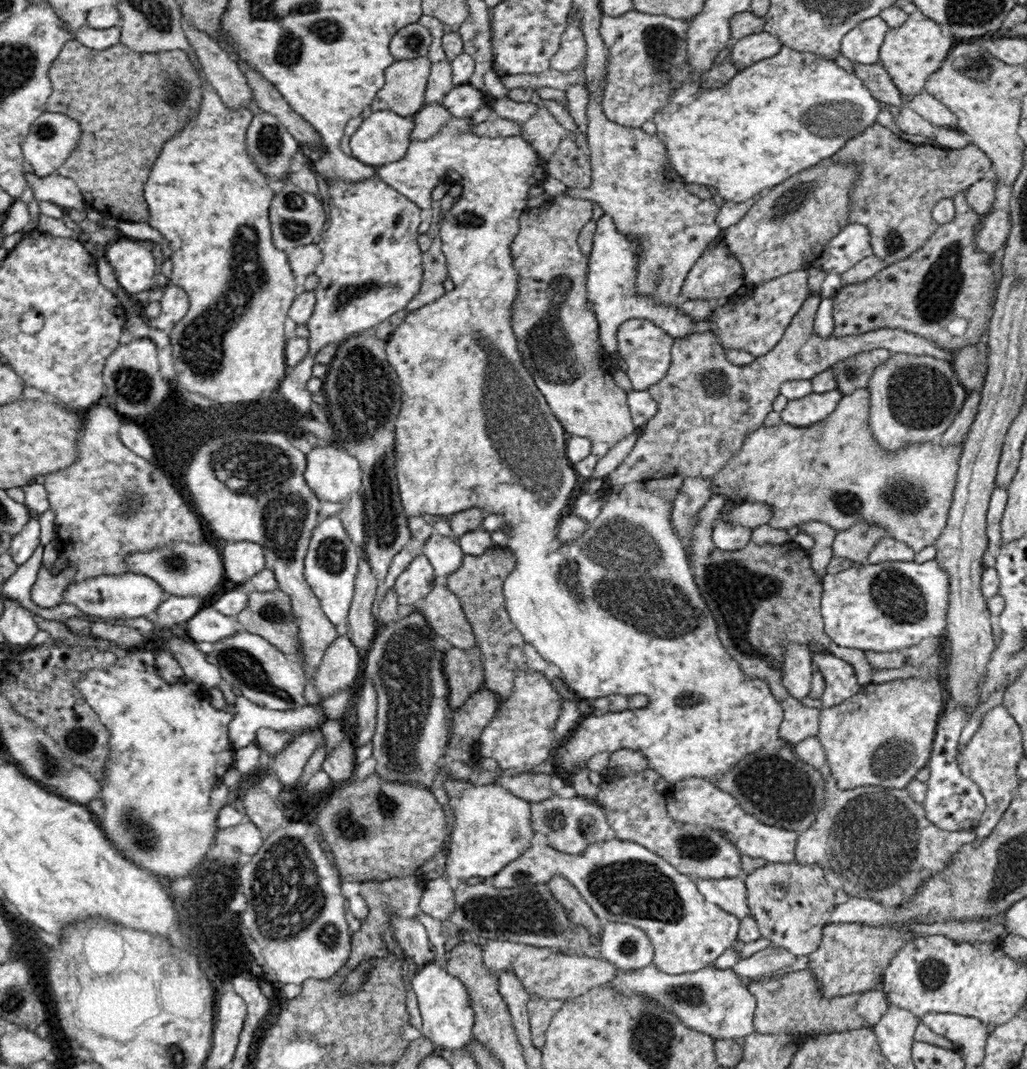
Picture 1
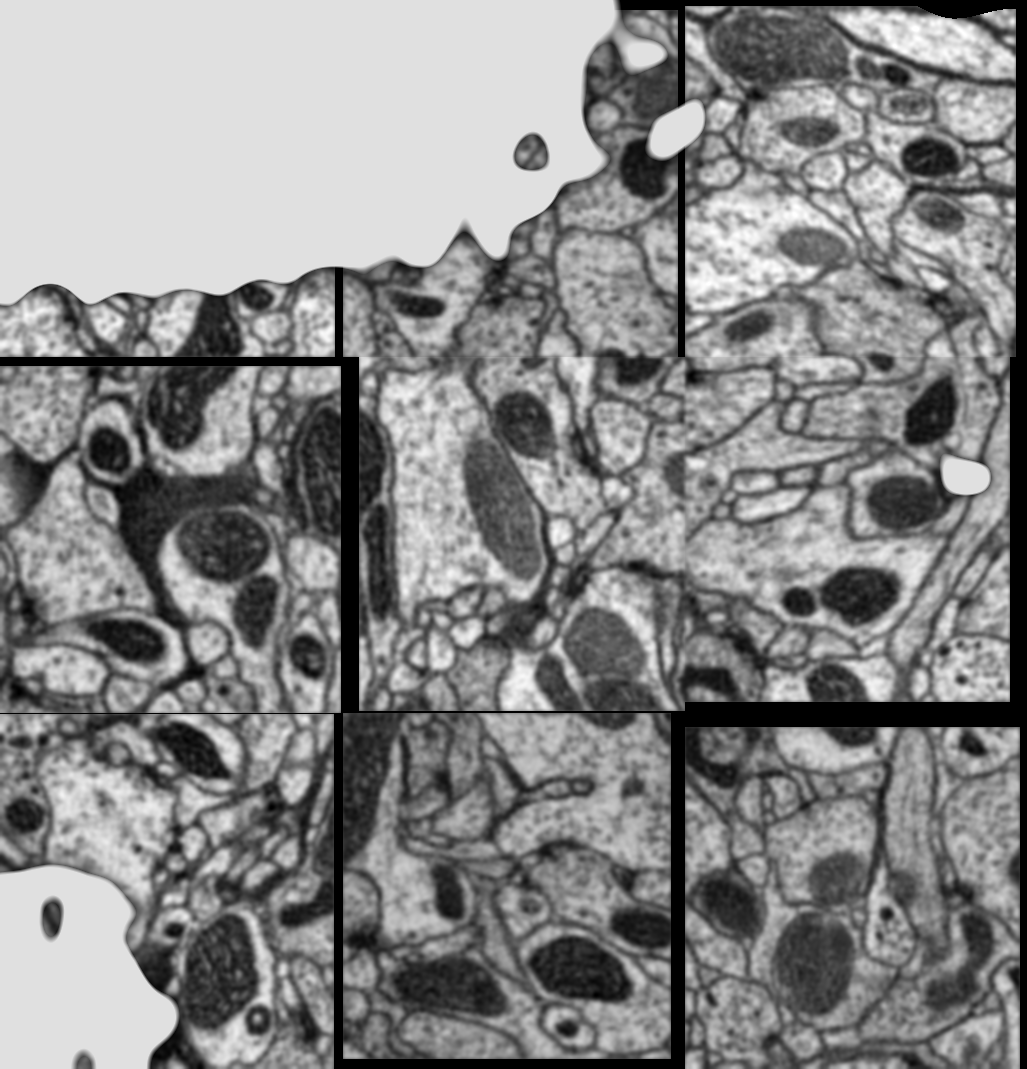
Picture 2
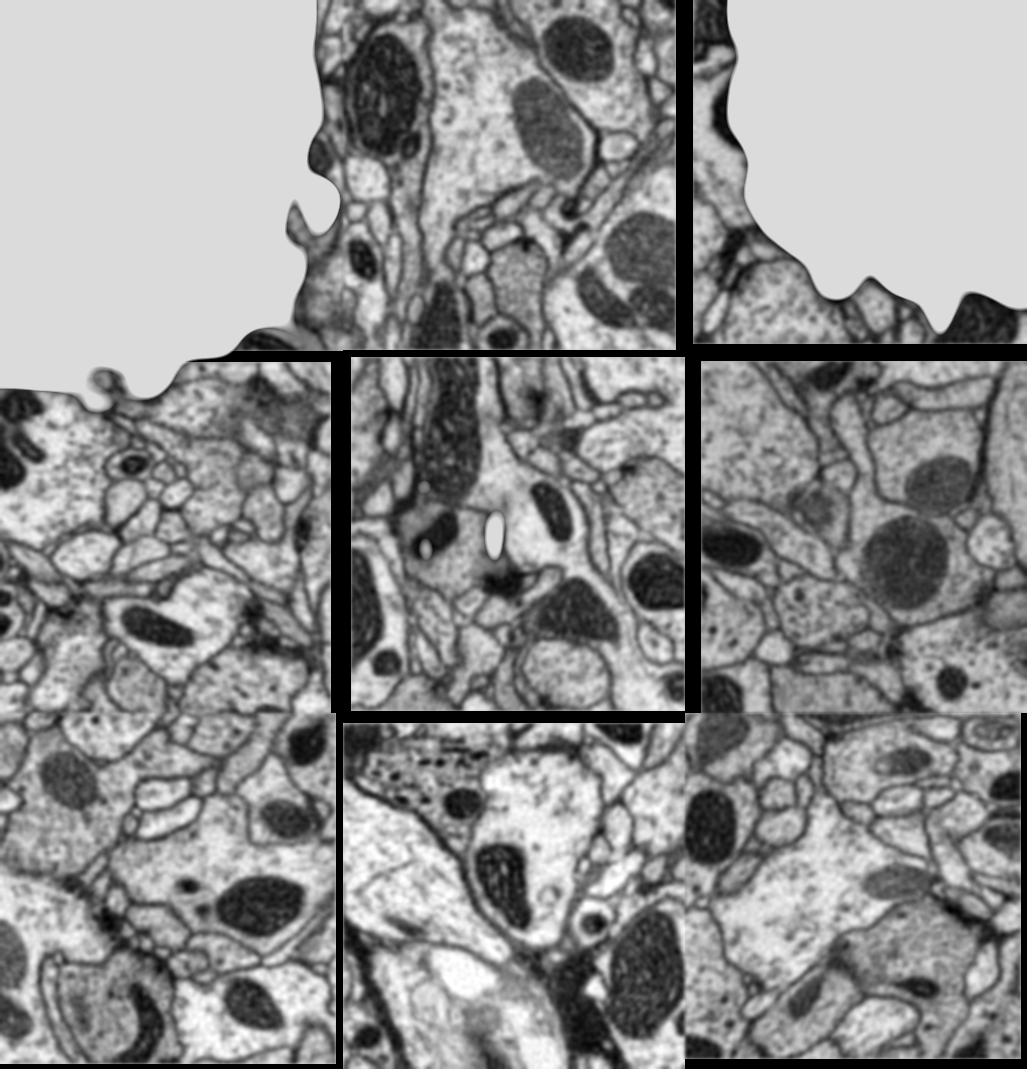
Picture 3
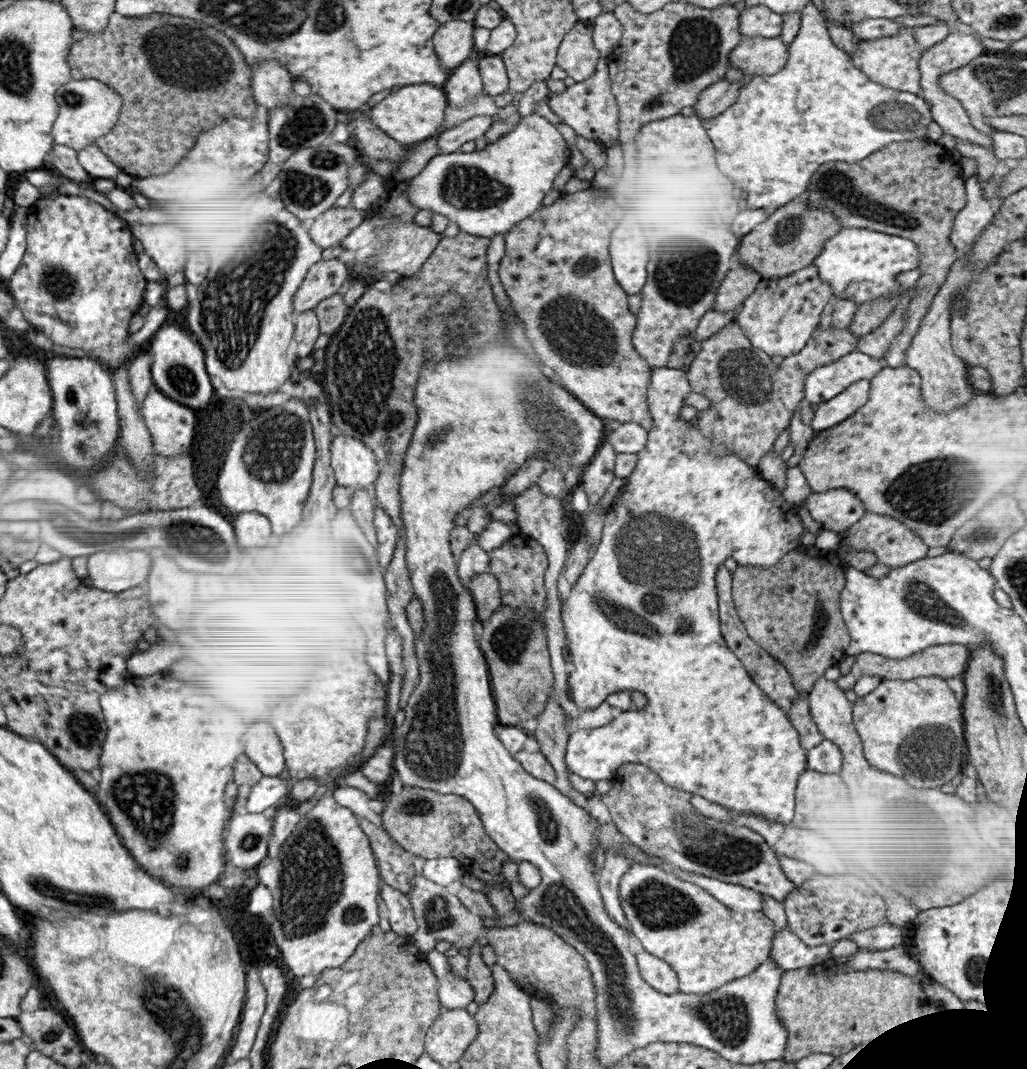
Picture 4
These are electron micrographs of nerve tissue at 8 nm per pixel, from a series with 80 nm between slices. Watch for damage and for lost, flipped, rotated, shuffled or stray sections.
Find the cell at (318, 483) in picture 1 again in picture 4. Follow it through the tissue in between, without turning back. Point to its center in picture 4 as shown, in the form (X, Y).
(356, 465)

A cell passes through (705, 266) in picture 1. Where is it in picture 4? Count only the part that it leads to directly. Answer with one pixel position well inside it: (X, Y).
(740, 281)

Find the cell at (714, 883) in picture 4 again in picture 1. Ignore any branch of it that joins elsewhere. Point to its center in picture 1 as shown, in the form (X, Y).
(730, 894)

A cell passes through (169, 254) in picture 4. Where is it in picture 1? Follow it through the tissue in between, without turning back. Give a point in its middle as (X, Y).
(135, 266)

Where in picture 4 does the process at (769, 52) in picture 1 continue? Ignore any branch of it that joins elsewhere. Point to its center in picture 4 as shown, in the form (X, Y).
(756, 57)

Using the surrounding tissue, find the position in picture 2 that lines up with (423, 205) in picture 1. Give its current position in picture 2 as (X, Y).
(380, 291)

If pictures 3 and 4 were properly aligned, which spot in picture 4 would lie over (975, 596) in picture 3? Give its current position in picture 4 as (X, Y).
(987, 878)

